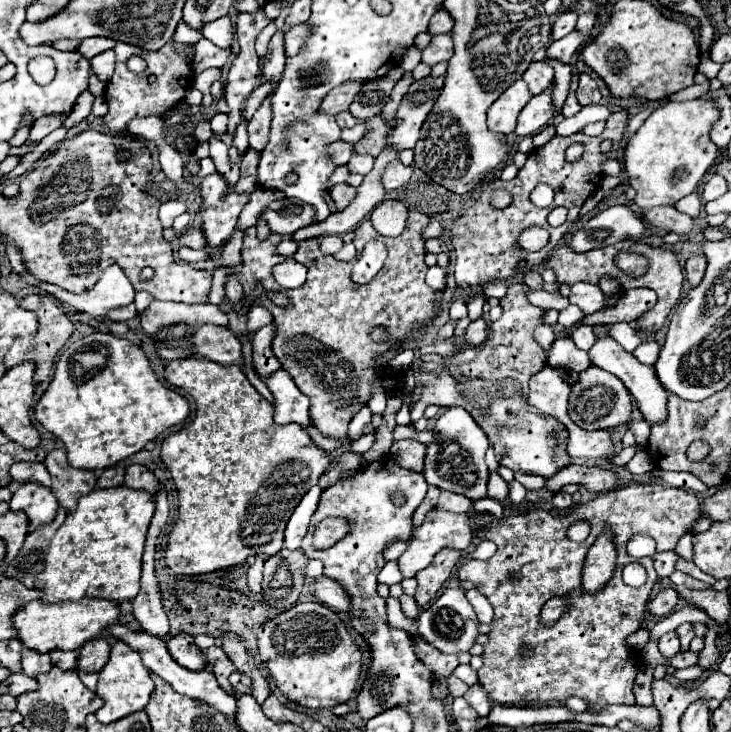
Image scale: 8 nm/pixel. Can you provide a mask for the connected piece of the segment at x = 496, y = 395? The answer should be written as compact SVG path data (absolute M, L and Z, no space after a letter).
M511 284L507 296L501 300L503 316L491 324L491 334L487 342L477 348L461 348L449 360L447 368L439 374L421 374L423 390L419 400L411 406L411 422L417 422L429 404L457 404L465 408L483 428L501 466L507 466L513 472L529 472L549 478L571 464L571 458L567 454L569 432L559 420L527 404L525 386L529 386L527 382L533 372L545 366L545 350L533 338L535 328L543 324L545 310L533 306L527 296L527 284Z

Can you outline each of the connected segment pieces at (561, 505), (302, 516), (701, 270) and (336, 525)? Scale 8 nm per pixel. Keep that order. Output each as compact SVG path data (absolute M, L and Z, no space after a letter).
M557 492L557 494L553 496L553 508L555 508L557 512L567 512L567 510L571 510L571 508L573 508L571 496L569 496L569 494L563 494L563 492Z
M315 484L305 496L303 500L299 502L299 506L295 508L293 516L289 518L287 522L287 528L285 528L285 548L289 550L295 550L301 546L301 540L305 538L307 534L307 528L309 528L309 520L319 504L319 494L321 494L321 486Z
M697 254L697 256L691 256L685 264L685 272L687 272L687 280L691 286L697 286L703 276L705 276L705 268L707 268L707 260L703 254Z
M325 518L313 536L313 546L321 548L321 550L333 546L337 540L341 540L345 536L347 528L349 526L341 518Z

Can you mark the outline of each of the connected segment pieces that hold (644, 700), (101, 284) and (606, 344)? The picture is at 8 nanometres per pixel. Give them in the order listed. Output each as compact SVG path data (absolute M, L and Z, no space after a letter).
M645 666L645 668L637 674L635 686L633 686L637 704L643 704L643 706L653 704L653 698L651 698L651 678L653 678L653 668L651 668L651 666Z
M109 266L101 274L97 284L85 294L75 296L59 288L53 288L53 292L61 302L73 306L79 312L87 312L93 316L105 316L111 308L131 304L135 298L133 286L127 280L127 276L121 272L119 266Z
M611 336L609 338L599 338L593 348L589 350L589 358L591 358L591 364L615 374L617 378L623 380L623 384L627 386L627 390L631 392L631 396L635 398L637 402L637 408L641 410L641 414L645 416L647 422L661 422L665 420L665 414L667 414L667 392L665 388L661 388L661 382L657 380L657 374L653 372L653 366L647 366L647 364L641 364L639 360L635 360L633 354L625 352Z

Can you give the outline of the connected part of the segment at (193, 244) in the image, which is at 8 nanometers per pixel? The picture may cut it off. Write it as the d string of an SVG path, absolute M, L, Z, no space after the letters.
M187 228L187 232L181 234L179 244L189 246L189 248L195 248L195 250L205 250L205 248L207 248L207 244L205 244L205 236L203 236L203 230L197 230L197 228Z

